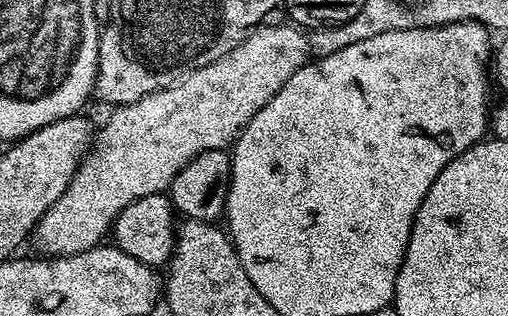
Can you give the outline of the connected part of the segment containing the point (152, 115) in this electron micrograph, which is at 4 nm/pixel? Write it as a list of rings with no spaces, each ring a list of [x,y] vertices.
[[[276,25],[259,27],[237,49],[229,49],[225,57],[209,65],[188,71],[183,78],[148,95],[141,101],[125,103],[114,108],[103,128],[98,128],[93,146],[83,156],[83,162],[69,181],[65,193],[53,201],[51,208],[39,218],[33,232],[33,243],[47,257],[85,253],[91,247],[100,246],[115,226],[115,218],[133,201],[141,197],[164,194],[171,182],[201,153],[230,148],[239,138],[239,132],[247,122],[297,73],[297,69],[309,62],[309,39],[298,26]]]

